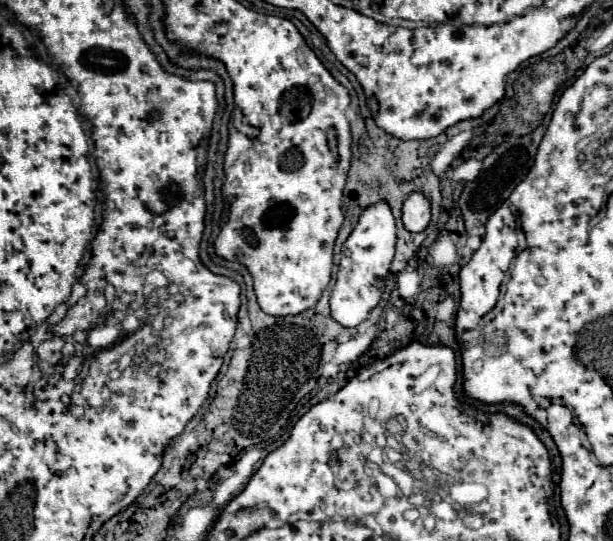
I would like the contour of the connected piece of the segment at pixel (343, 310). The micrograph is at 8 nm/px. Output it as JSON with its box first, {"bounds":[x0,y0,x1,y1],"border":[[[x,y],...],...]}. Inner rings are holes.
{"bounds":[331,201,395,327],"border":[[[377,201],[375,205],[363,209],[353,233],[347,237],[343,245],[335,287],[331,291],[331,317],[337,323],[345,327],[357,327],[379,303],[385,287],[385,277],[389,273],[389,265],[395,255],[395,229],[395,217],[387,201]]]}

